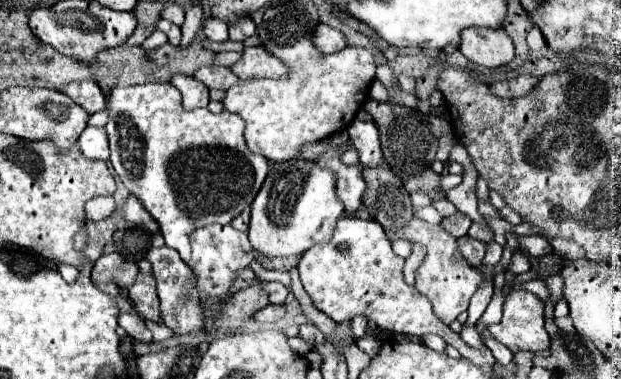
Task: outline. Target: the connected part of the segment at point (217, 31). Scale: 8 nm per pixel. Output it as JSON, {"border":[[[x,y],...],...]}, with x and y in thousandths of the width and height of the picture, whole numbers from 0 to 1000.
{"border":[[[343,42],[333,47],[333,58],[330,58],[330,69],[327,69],[327,84],[330,84],[330,95],[333,95],[337,106],[343,106],[343,111],[359,111],[359,106],[369,100],[362,53],[353,53],[353,47],[343,47]]]}

